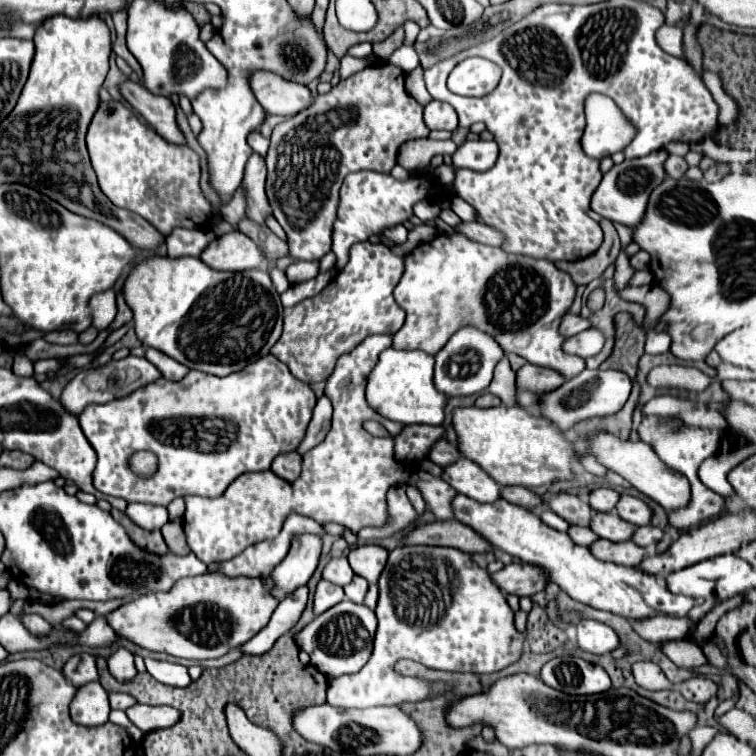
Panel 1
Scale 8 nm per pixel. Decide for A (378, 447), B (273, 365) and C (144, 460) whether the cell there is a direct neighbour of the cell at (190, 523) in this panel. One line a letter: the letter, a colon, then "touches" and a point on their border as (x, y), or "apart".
A: touches (291, 498)
B: touches (227, 486)
C: apart

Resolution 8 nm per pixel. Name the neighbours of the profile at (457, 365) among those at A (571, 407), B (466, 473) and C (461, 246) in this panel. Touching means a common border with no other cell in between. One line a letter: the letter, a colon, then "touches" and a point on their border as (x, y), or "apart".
A: apart
B: apart
C: touches (480, 330)

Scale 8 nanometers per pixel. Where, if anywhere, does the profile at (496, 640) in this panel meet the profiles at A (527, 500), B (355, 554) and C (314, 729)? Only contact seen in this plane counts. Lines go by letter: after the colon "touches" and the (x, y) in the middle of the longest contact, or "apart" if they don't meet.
A: apart
B: touches (384, 566)
C: touches (360, 708)

